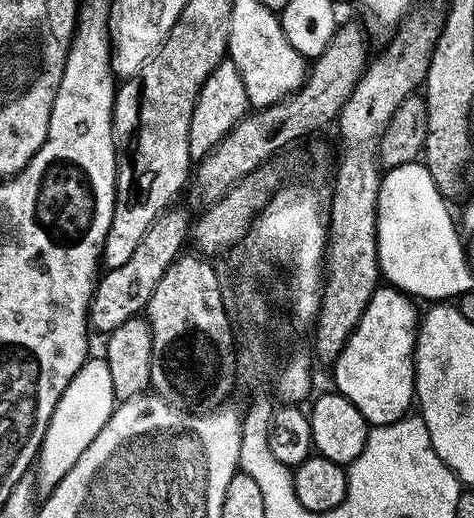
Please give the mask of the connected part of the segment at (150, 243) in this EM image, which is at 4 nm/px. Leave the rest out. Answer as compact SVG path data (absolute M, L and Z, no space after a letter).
M173 207L162 213L162 217L144 237L144 243L139 245L134 258L126 266L110 270L98 282L90 309L90 324L96 332L99 330L103 335L111 334L148 308L163 275L182 254L182 247L187 239L186 230L191 227L191 217L189 221L188 213L177 208Z

